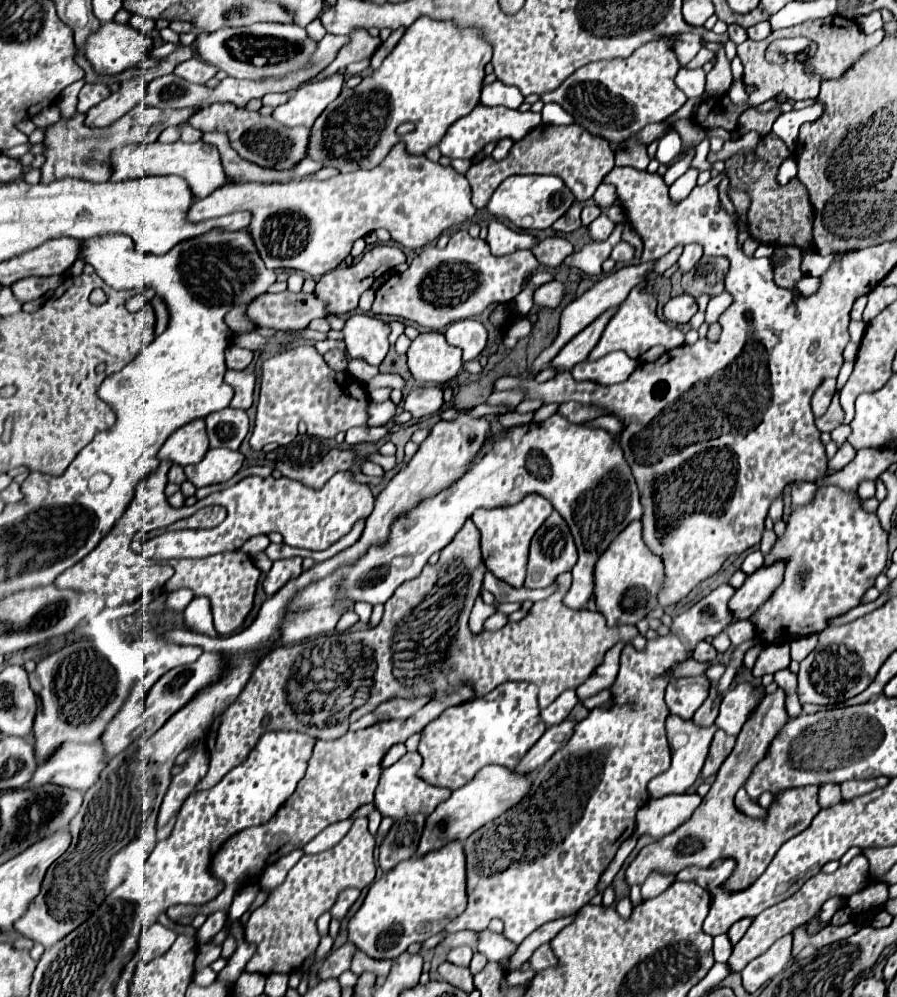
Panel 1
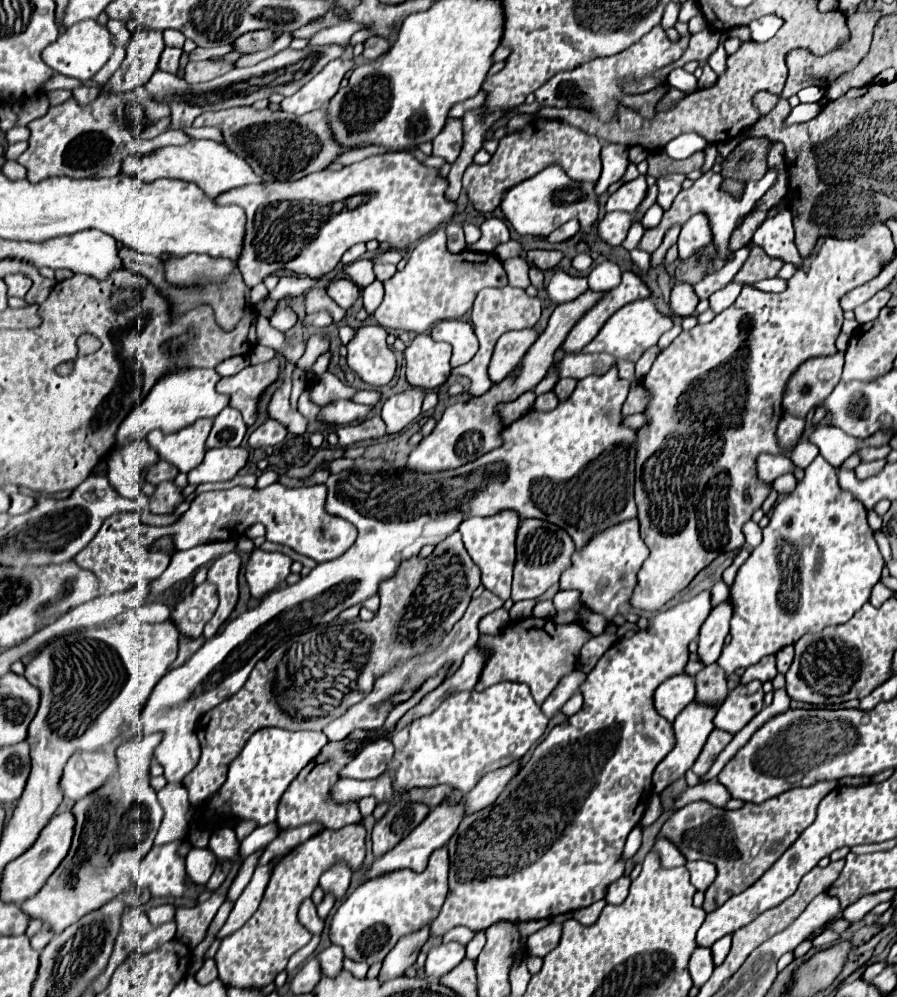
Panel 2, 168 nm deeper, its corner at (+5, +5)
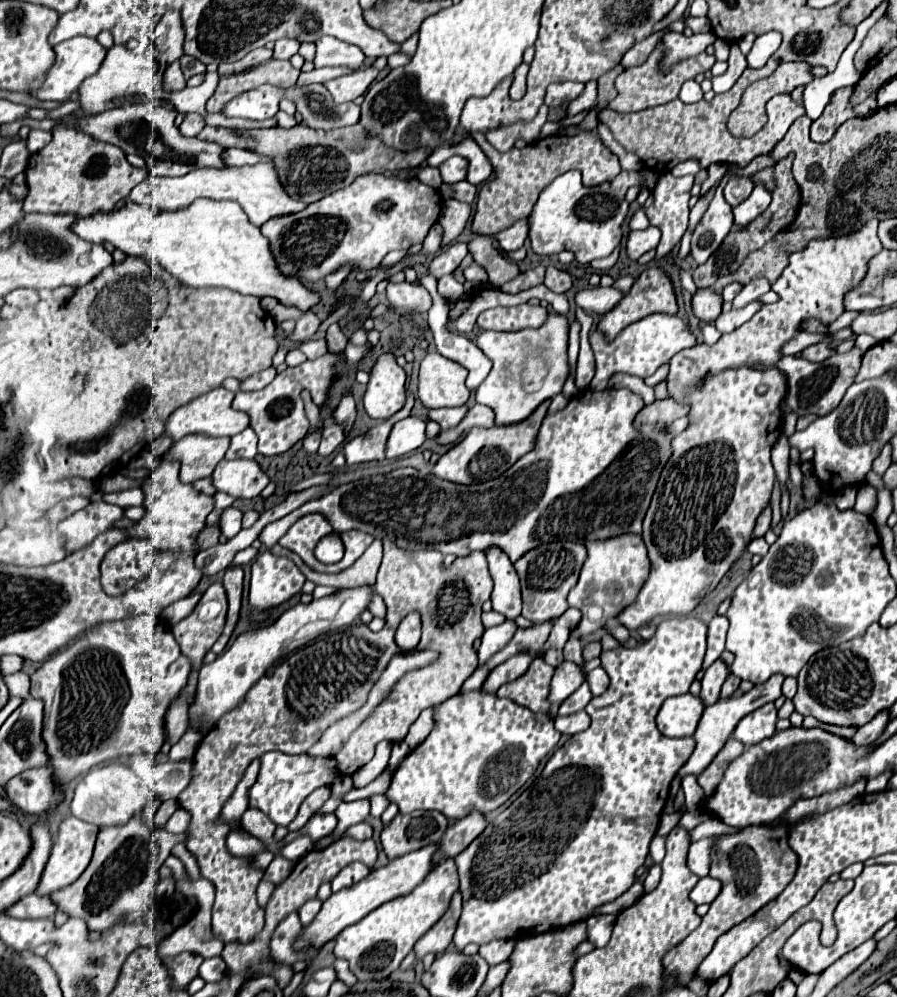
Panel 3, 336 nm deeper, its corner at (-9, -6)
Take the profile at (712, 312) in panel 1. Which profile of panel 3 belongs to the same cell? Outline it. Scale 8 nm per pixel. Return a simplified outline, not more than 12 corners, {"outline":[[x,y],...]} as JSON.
{"outline":[[764,277],[752,279],[734,299],[740,309],[770,291]]}

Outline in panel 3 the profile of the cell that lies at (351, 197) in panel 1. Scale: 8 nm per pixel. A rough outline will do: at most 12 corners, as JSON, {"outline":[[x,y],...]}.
{"outline":[[358,177],[260,227],[286,277],[374,269],[422,243],[442,197]]}

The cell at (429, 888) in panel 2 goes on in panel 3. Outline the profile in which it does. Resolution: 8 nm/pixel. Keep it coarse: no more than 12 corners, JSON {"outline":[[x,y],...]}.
{"outline":[[434,867],[408,895],[336,937],[358,981],[386,979],[444,915],[458,873]]}

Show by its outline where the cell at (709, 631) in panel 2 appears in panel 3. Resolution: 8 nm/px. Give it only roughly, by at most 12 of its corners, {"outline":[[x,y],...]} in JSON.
{"outline":[[720,659],[706,669],[702,679],[704,707],[718,701],[730,667]]}

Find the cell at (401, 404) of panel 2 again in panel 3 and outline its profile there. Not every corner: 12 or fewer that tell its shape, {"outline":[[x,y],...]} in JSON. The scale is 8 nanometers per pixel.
{"outline":[[398,421],[386,443],[386,459],[416,451],[426,441],[426,421]]}

